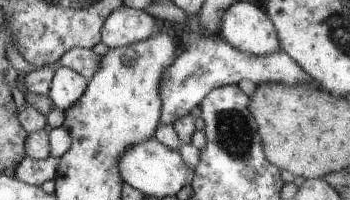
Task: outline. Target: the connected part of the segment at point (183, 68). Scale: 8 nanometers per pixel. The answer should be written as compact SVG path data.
M191 33L187 46L181 50L178 57L162 75L160 83L160 99L162 99L159 125L173 125L178 119L199 106L202 99L215 88L228 84L238 84L247 79L257 85L260 83L306 83L318 87L306 71L294 62L284 51L274 51L270 55L250 55L230 45L220 34Z

